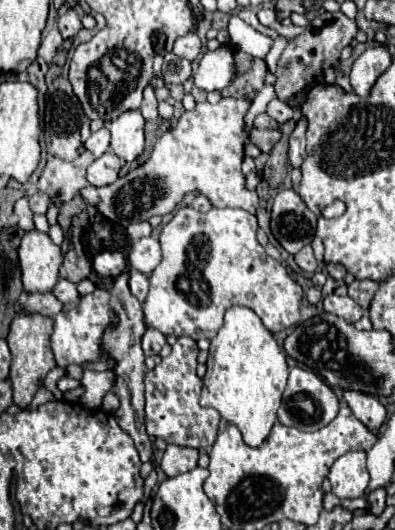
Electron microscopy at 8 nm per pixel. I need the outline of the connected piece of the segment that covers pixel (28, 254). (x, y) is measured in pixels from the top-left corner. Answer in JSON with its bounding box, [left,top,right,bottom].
[19,232,63,292]

